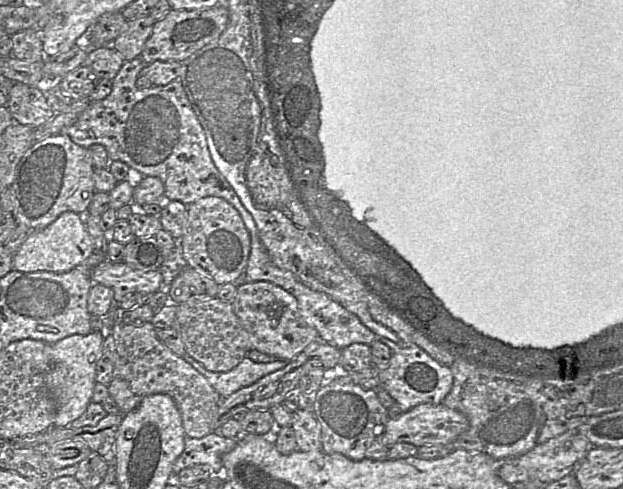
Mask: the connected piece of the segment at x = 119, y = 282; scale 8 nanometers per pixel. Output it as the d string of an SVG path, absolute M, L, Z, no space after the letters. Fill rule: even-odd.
M104 260L91 269L90 276L93 283L111 288L114 301L118 304L129 293L140 292L148 296L163 287L160 270L143 271L124 262Z

